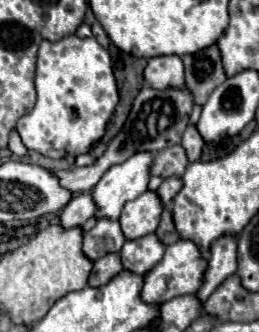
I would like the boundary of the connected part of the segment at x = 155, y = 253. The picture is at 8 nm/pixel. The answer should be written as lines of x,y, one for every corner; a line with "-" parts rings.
157,234
141,236
137,240
127,240
121,248
123,268
135,274
147,274
163,258
163,252
165,246
157,238

